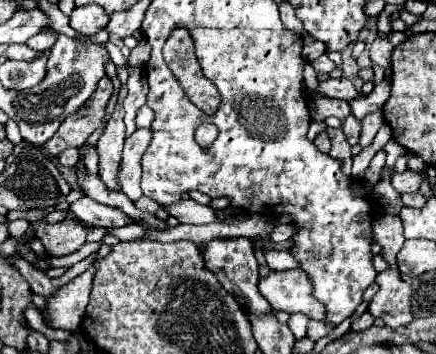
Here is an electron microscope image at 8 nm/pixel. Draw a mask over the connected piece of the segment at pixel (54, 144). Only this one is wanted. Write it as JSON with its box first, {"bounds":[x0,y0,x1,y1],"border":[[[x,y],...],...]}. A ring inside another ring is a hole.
{"bounds":[45,76,113,156],"border":[[[105,76],[107,86],[105,88],[97,88],[93,92],[93,96],[85,102],[87,110],[81,112],[77,110],[75,114],[71,114],[69,118],[65,118],[63,126],[57,130],[57,134],[45,144],[47,152],[57,156],[59,152],[63,152],[65,148],[81,148],[85,144],[85,140],[103,126],[103,118],[105,118],[105,108],[109,98],[113,96],[113,84],[111,80]]]}

